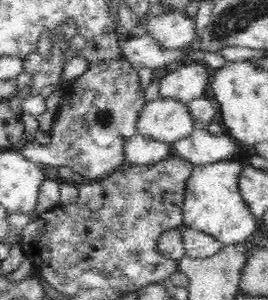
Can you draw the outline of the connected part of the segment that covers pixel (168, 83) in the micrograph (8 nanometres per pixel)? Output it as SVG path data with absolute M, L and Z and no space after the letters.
M207 64L179 66L163 78L160 84L161 97L189 104L206 96L212 78L213 72L210 72Z

